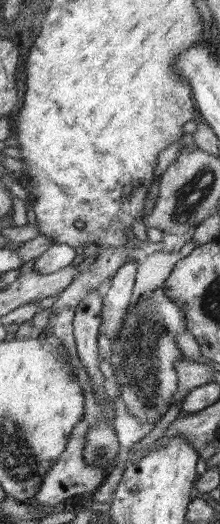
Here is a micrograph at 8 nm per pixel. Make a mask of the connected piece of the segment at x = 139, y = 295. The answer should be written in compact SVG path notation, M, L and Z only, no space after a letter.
M190 240L178 252L158 251L145 258L137 268L136 286L133 286L134 300L140 302L150 298L157 288L163 286L176 262L188 256L196 246L198 244Z

